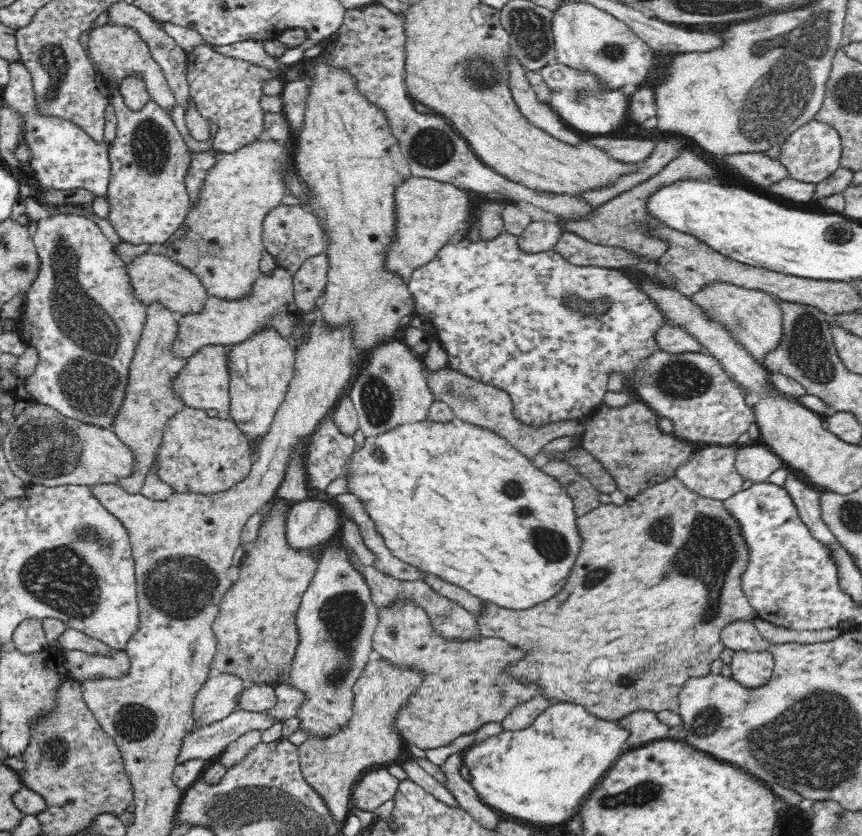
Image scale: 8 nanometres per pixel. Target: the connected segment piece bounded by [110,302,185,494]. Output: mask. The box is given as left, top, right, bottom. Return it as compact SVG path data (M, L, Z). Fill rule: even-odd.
M155 302L152 306L147 307L147 319L129 368L125 395L115 414L114 424L110 427L116 437L130 449L130 453L134 457L132 472L119 478L116 482L129 494L139 494L142 491L145 476L149 472L153 460L159 454L167 420L184 407L183 402L173 395L171 389L172 377L185 363L184 358L174 358L169 351L176 329L174 312L162 308L161 304L155 304Z

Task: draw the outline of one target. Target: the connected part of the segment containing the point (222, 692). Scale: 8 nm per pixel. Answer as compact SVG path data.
M213 674L197 690L191 715L196 726L210 725L226 718L238 708L238 695L244 688L241 678L233 674Z

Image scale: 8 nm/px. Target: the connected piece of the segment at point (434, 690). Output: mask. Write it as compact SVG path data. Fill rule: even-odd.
M398 599L379 608L379 621L373 636L373 650L382 660L398 670L417 670L423 674L423 681L411 692L410 700L406 702L406 706L399 709L393 723L402 737L425 751L446 746L462 734L478 732L488 722L502 725L512 707L540 694L537 686L520 684L504 672L508 663L520 658L520 652L516 648L510 648L510 644L506 644L500 638L446 637L436 631L432 617L414 599Z

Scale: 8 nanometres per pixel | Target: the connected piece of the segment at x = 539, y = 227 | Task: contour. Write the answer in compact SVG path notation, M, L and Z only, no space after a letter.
M536 219L517 236L517 245L522 252L535 255L550 250L563 233L556 223Z

